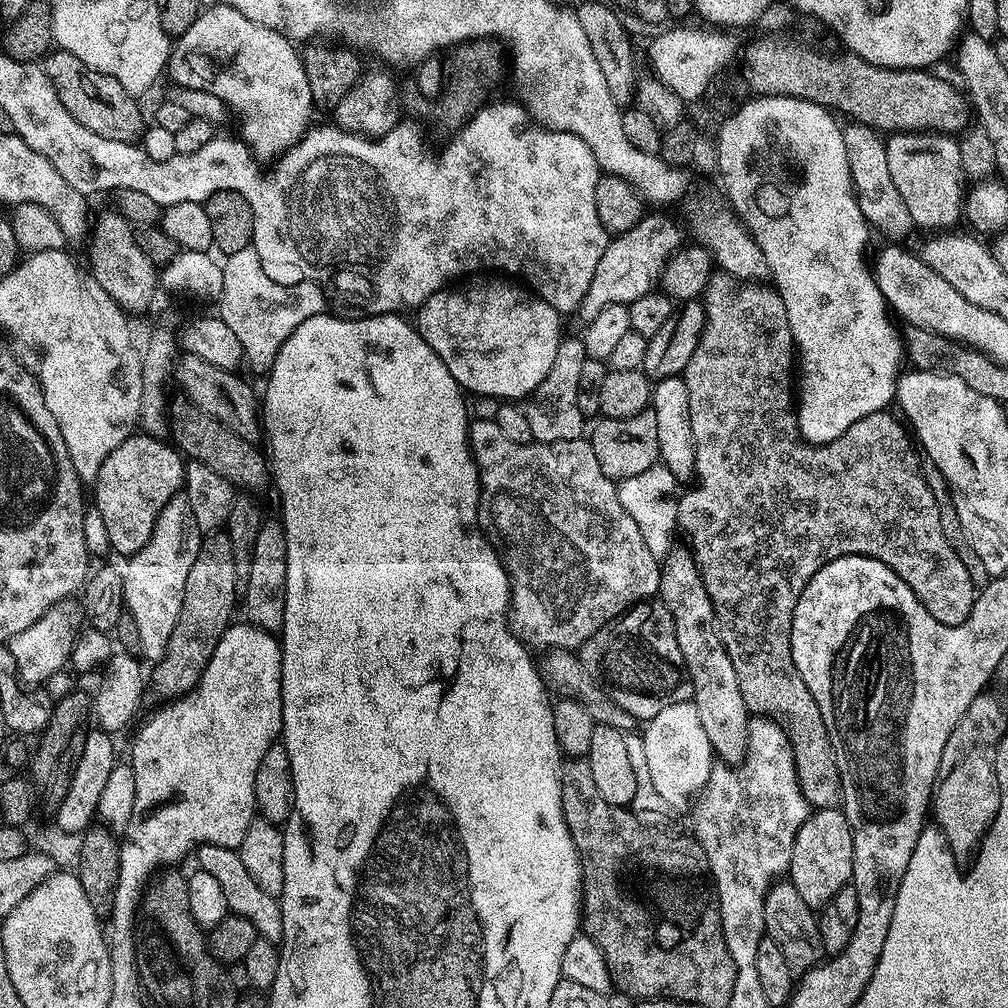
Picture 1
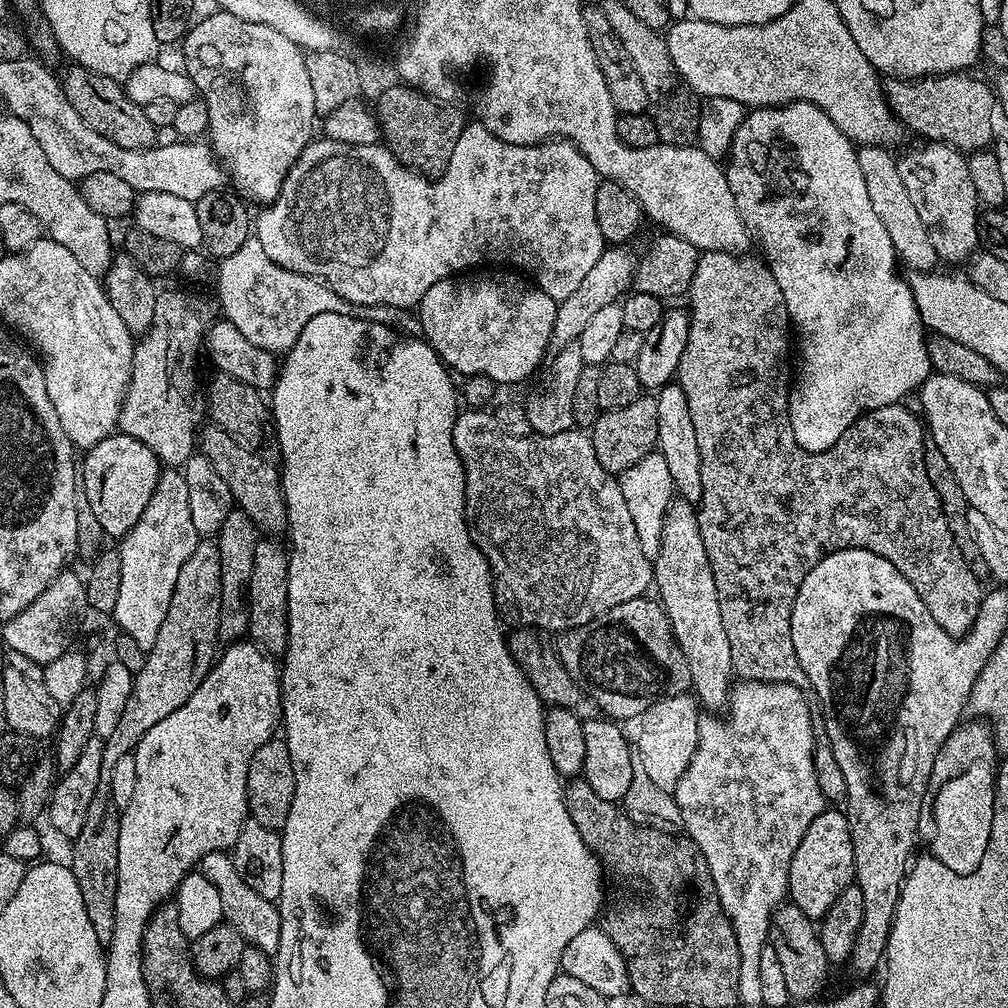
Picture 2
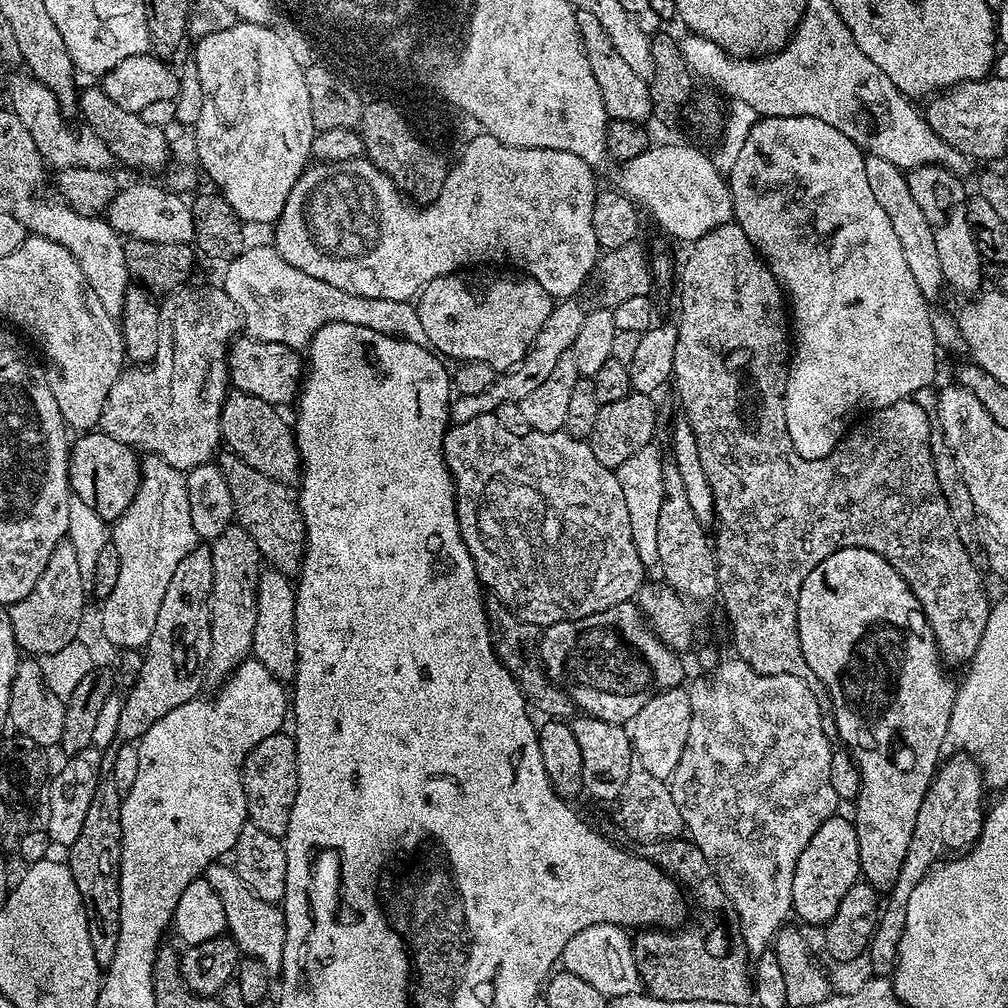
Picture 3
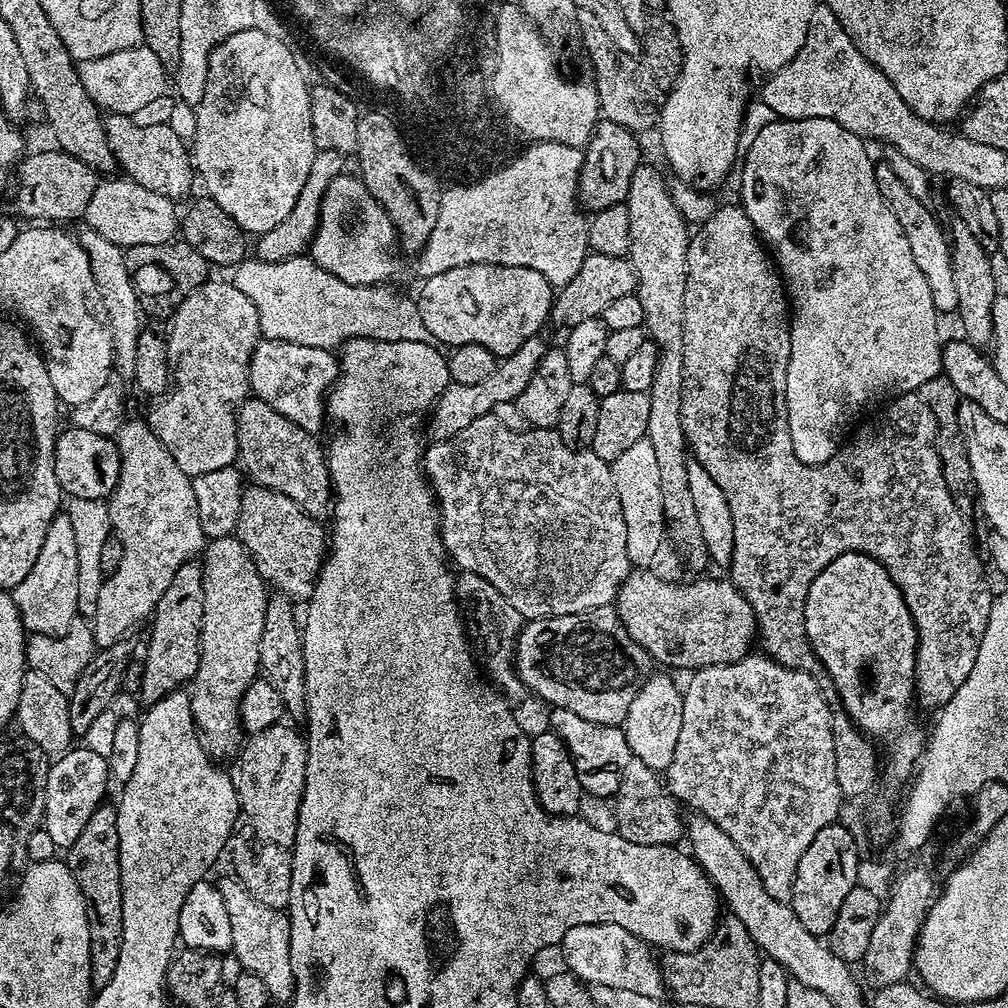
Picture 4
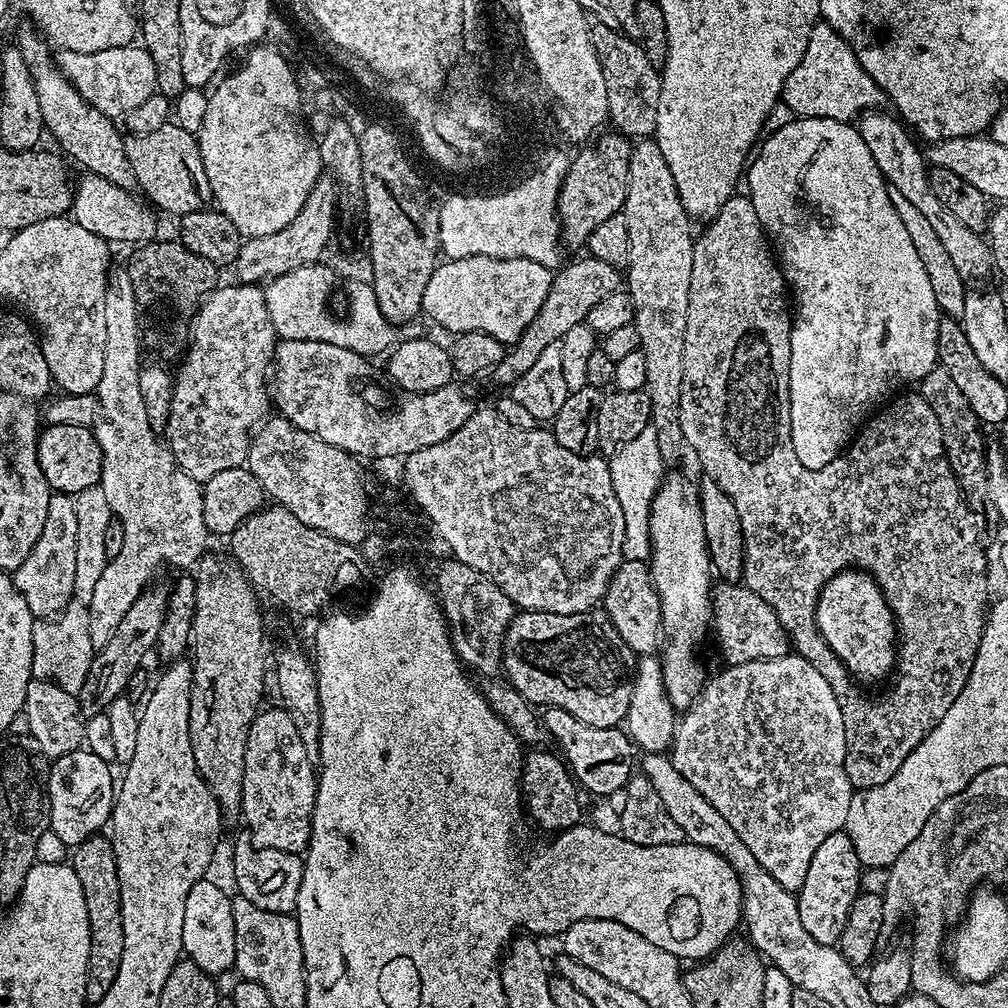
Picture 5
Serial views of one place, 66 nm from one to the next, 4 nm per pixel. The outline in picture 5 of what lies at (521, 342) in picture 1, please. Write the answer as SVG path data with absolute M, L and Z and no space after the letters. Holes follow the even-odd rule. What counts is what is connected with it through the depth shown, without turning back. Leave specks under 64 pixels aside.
M530 258L445 259L437 263L434 274L430 274L430 282L426 282L422 312L449 334L480 332L511 346L526 326L534 322L534 314L538 314L542 302L546 302L553 275L553 269L542 266L542 262L530 262Z

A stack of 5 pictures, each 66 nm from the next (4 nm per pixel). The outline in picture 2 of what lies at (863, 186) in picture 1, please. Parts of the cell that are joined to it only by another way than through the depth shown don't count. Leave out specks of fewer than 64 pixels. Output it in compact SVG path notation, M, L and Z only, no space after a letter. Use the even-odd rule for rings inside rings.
M866 144L856 148L858 167L862 170L862 179L866 182L866 194L870 196L870 206L874 214L890 234L890 242L894 246L899 263L912 272L930 272L937 267L938 257L934 250L934 242L930 242L930 234L926 234L926 226L922 226L922 218L910 202L910 194L906 194L906 186L902 186L902 178L898 175L897 157L891 156L887 147L878 144Z

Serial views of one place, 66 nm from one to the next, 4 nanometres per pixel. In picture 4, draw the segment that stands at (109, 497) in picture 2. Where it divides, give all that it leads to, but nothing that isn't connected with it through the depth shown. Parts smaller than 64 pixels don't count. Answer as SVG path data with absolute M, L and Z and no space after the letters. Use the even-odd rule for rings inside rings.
M75 426L61 431L54 446L54 474L58 474L61 493L78 499L107 501L116 489L120 477L120 455L115 439L94 434L94 430L82 430Z

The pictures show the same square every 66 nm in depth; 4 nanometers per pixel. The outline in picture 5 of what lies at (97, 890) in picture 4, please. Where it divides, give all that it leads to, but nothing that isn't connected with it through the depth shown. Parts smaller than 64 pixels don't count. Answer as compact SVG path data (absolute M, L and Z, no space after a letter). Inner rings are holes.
M97 834L86 838L81 844L75 845L70 852L70 863L74 874L78 874L78 882L82 882L82 898L86 898L86 910L88 911L88 925L90 926L90 958L86 962L86 998L85 1005L95 1006L98 1002L102 1002L102 998L106 998L106 990L110 990L110 986L114 986L114 978L118 978L118 965L122 962L122 950L124 949L124 939L122 938L122 910L120 909L120 887L118 886L118 866L114 858L114 846L111 839L107 835Z

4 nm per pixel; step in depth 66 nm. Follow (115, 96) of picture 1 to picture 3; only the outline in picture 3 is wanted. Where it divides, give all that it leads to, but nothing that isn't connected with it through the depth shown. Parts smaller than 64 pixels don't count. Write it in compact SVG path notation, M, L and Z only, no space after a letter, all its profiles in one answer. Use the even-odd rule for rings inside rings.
M103 87L88 88L79 93L78 110L84 114L88 122L87 127L110 150L113 161L125 164L128 168L164 168L168 164L168 149L170 143L166 138L163 128L150 126L150 122L142 122L138 112L127 112L109 98Z

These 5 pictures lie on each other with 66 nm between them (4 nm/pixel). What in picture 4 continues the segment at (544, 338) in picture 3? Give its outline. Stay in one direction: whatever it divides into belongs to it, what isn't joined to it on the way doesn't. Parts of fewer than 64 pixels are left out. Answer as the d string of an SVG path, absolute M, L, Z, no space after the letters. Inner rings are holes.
M537 334L526 338L526 342L522 342L522 346L518 346L518 350L514 350L514 354L503 357L482 382L470 385L449 383L432 405L430 415L427 417L431 439L437 441L454 438L454 434L458 434L458 430L466 430L466 426L470 426L470 422L474 422L474 418L482 418L491 414L494 406L498 406L501 402L515 401L518 394L522 394L522 390L526 390L526 382L530 382L530 378L534 378L534 370L538 370L538 366L542 362L546 351L546 343L544 344L542 337L543 335Z

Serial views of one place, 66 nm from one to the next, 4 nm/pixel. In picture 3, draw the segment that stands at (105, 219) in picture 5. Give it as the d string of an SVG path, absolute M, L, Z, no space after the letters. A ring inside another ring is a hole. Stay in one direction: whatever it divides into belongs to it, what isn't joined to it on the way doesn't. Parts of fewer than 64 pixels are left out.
M132 184L129 188L121 187L107 206L108 224L124 238L167 244L192 244L194 218L189 201L184 201L179 191L171 191L167 192L156 184Z

